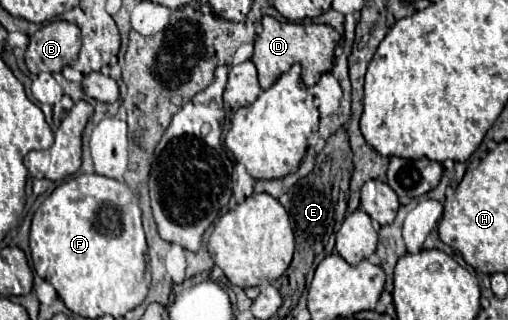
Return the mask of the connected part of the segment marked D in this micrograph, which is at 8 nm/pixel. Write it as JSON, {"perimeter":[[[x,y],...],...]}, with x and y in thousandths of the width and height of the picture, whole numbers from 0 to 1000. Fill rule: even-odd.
{"perimeter":[[[520,53],[516,59],[516,103],[500,128],[500,172],[496,172],[496,197],[508,216],[512,272],[528,278],[579,197],[591,197],[591,209],[594,209],[598,266],[614,272],[634,228],[654,216],[657,147],[665,141],[665,128],[669,128],[669,109],[650,78],[551,72],[539,53]]]}

